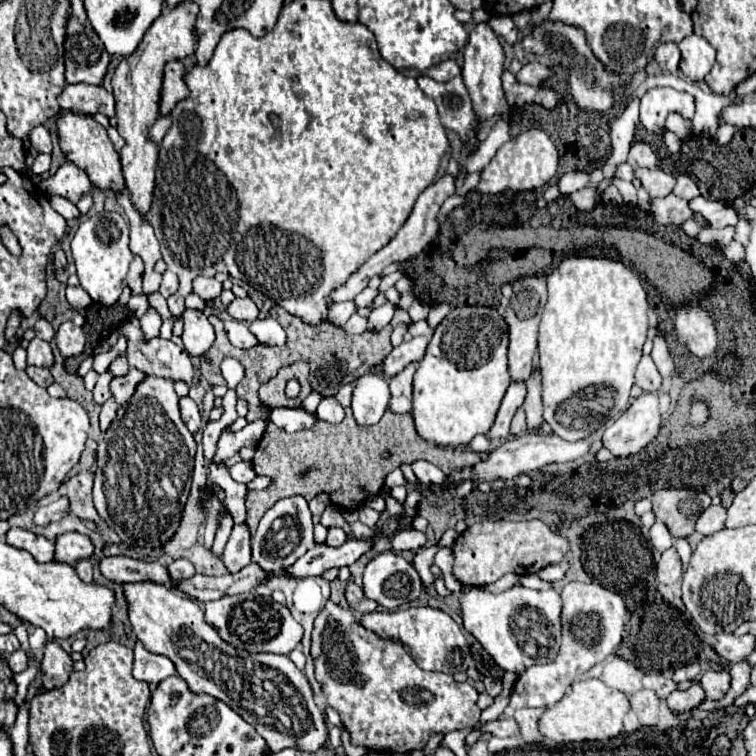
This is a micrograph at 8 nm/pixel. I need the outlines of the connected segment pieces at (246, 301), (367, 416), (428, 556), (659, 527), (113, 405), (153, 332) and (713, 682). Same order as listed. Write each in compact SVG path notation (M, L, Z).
M246 296L246 298L236 298L228 308L226 308L226 312L232 316L232 318L236 318L236 320L246 320L246 322L252 322L252 320L256 320L256 316L258 316L258 306L254 304L254 300L250 298L250 296Z
M364 374L356 380L356 388L352 396L352 410L358 424L372 426L380 422L380 418L388 410L388 404L390 404L390 392L382 376Z
M436 544L436 546L432 546L432 548L424 548L422 552L418 552L416 554L416 558L414 558L414 568L418 570L418 574L420 574L420 578L422 578L422 582L426 584L426 586L432 586L434 584L434 574L430 572L430 564L434 562L434 554L440 550L440 546Z
M656 520L654 526L650 528L649 541L658 552L664 552L664 550L668 550L672 546L674 538L672 538L670 530L666 528L666 524L662 524L660 520Z
M110 398L110 400L106 400L102 404L102 412L100 412L100 428L102 428L102 432L106 432L110 422L116 418L116 410L118 410L118 402L114 398Z
M148 308L140 320L140 326L142 326L142 332L144 332L144 340L152 340L152 338L158 338L158 330L162 326L162 318L158 316L158 312L154 308Z
M708 670L706 674L702 674L700 684L702 684L708 700L720 700L720 698L724 698L726 690L730 688L730 674L726 670L722 670L722 672Z

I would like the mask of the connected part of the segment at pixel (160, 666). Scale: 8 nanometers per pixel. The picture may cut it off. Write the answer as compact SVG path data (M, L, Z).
M136 642L134 648L134 678L144 680L150 686L158 686L162 680L176 674L176 668L170 658L148 652L142 642Z

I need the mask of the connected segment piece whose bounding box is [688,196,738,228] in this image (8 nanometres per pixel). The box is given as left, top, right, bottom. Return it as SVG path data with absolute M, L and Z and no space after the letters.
M698 196L696 200L690 200L688 206L702 214L704 220L712 226L712 228L724 228L724 226L736 226L738 224L738 214L734 212L732 206L726 204L718 204L718 202L708 202L706 198Z

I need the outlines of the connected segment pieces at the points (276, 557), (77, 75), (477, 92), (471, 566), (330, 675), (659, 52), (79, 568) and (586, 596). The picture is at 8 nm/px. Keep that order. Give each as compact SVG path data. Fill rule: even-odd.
M290 496L278 500L260 520L256 534L252 536L252 560L266 570L280 570L288 568L298 560L298 556L304 556L314 546L314 534L312 534L312 512L308 508L308 502L302 496Z
M76 16L66 22L64 66L68 84L100 86L110 64L110 54L92 26L84 26Z
M482 22L476 24L474 30L470 32L468 44L464 48L464 66L462 66L462 78L466 88L470 88L470 96L474 100L474 108L478 108L478 116L482 116L482 120L504 112L508 108L508 102L504 98L504 90L502 90L502 72L504 72L504 62L506 62L506 54L502 44L498 42L498 36L494 34L494 30Z
M482 520L468 526L454 542L454 576L464 586L486 586L500 580L504 574L532 574L548 564L556 564L568 552L566 540L552 532L542 520Z
M328 600L326 608L318 614L318 620L314 622L310 652L316 664L316 680L322 686L326 702L338 710L354 746L366 746L382 754L406 754L410 750L424 748L432 734L452 732L480 720L480 708L476 706L478 692L472 684L456 682L450 674L444 672L422 670L400 640L380 638L372 630L366 630L352 616L352 610L340 608L332 600ZM348 652L354 658L354 668L352 664L348 664Z
M664 42L656 48L656 62L662 70L668 72L676 72L678 70L678 62L680 62L680 50L676 42Z
M94 556L84 558L84 560L78 560L78 562L76 562L76 572L78 572L78 576L82 576L82 580L90 582L90 580L92 580L92 568L94 568L96 564L98 564L98 560L96 560Z
M568 582L562 588L562 640L558 656L546 664L534 664L526 672L518 676L512 686L510 706L512 708L546 708L556 704L566 686L588 672L594 664L602 662L610 654L614 654L624 636L624 618L626 618L626 602L620 594L602 588L600 584L584 584L584 582Z

